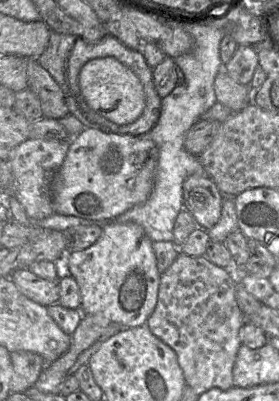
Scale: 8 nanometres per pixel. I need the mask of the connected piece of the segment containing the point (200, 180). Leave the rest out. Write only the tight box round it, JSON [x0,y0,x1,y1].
[183,174,224,230]

